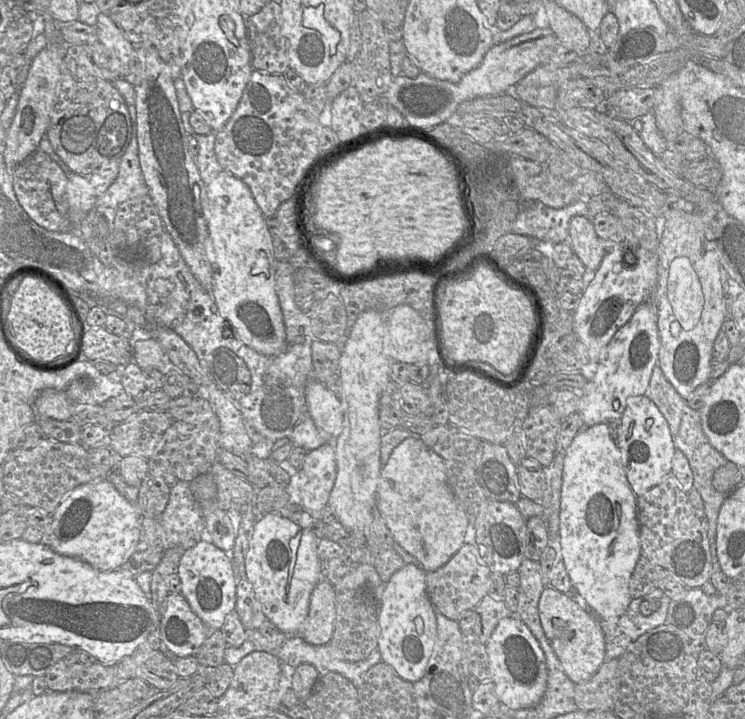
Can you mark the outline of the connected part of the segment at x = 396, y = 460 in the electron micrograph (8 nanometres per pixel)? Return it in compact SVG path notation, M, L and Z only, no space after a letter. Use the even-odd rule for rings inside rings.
M410 437L396 446L381 468L376 506L394 540L416 557L425 572L444 565L463 545L469 519L453 494L447 479L443 459L428 448L420 437Z

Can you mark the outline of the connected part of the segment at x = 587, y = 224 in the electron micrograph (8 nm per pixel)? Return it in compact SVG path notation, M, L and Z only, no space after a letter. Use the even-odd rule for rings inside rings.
M574 216L569 224L569 243L585 267L597 270L606 249L598 238L592 218Z

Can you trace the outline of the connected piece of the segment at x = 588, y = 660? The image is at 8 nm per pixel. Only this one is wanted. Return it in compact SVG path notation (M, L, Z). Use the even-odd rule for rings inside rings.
M547 586L539 600L539 616L565 673L574 684L590 680L606 661L606 641L598 622L571 597Z

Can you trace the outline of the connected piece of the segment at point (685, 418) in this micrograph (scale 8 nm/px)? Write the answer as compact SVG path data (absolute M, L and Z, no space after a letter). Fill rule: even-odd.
M685 403L682 412L682 422L677 435L674 437L676 449L681 450L687 457L694 477L694 487L697 488L704 501L705 512L708 517L708 538L712 555L712 563L719 562L717 549L717 522L722 504L727 495L717 491L712 483L713 474L717 468L729 462L709 442L702 426L700 411Z

